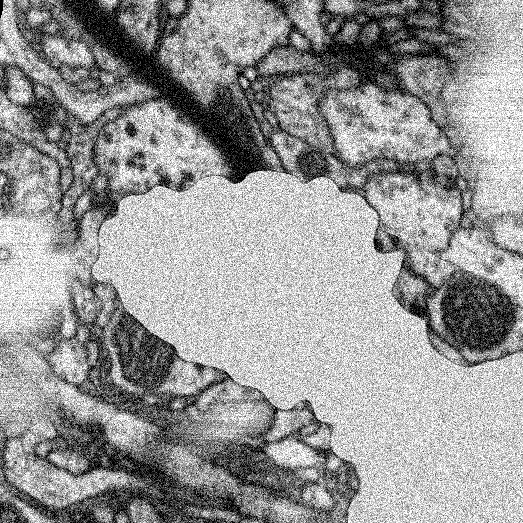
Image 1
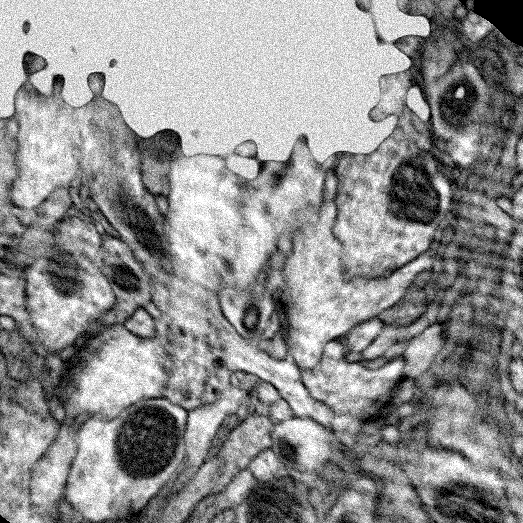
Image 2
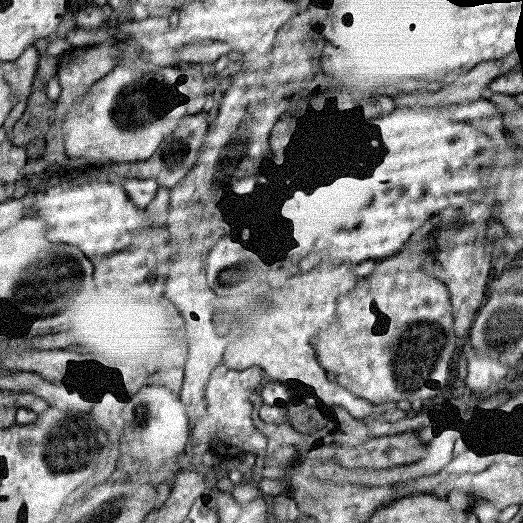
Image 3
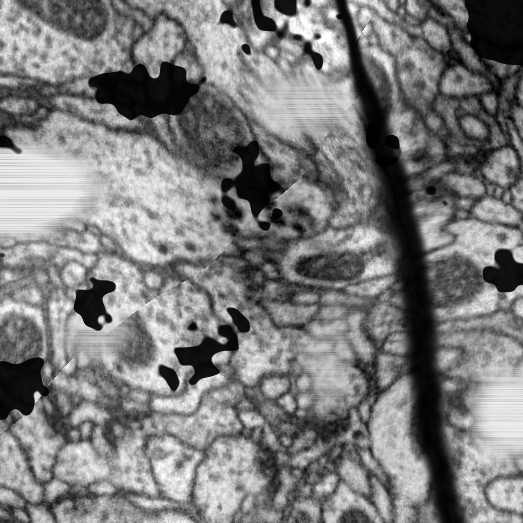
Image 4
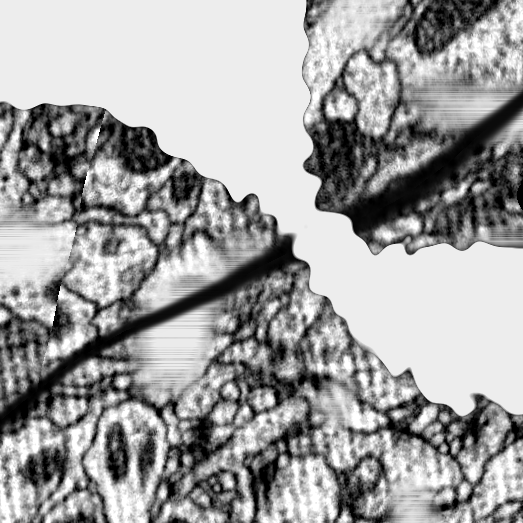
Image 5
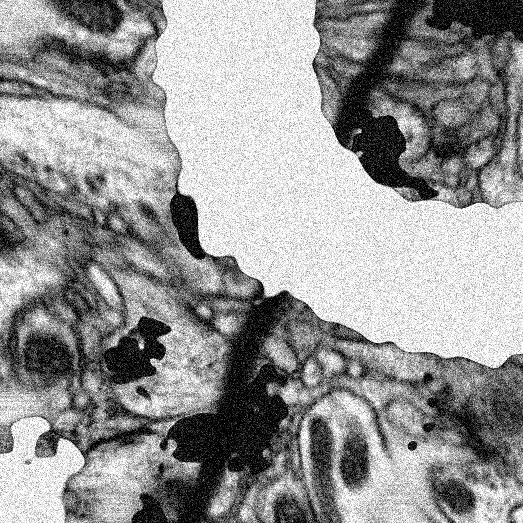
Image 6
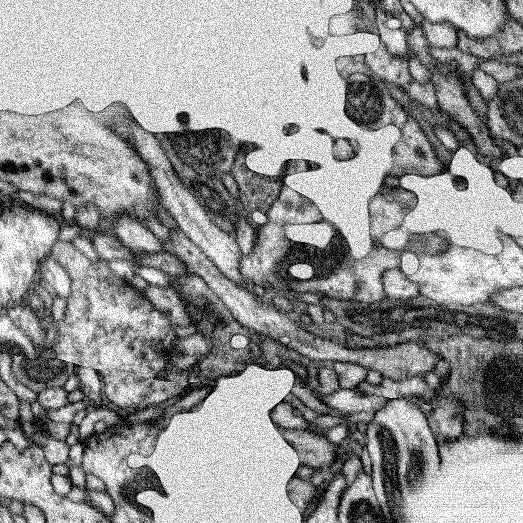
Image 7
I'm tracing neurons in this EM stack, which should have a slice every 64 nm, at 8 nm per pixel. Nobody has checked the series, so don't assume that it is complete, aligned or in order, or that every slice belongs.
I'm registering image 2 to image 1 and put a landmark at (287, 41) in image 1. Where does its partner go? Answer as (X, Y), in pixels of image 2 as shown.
(28, 206)

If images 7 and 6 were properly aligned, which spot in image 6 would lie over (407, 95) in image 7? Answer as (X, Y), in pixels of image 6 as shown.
(396, 81)

